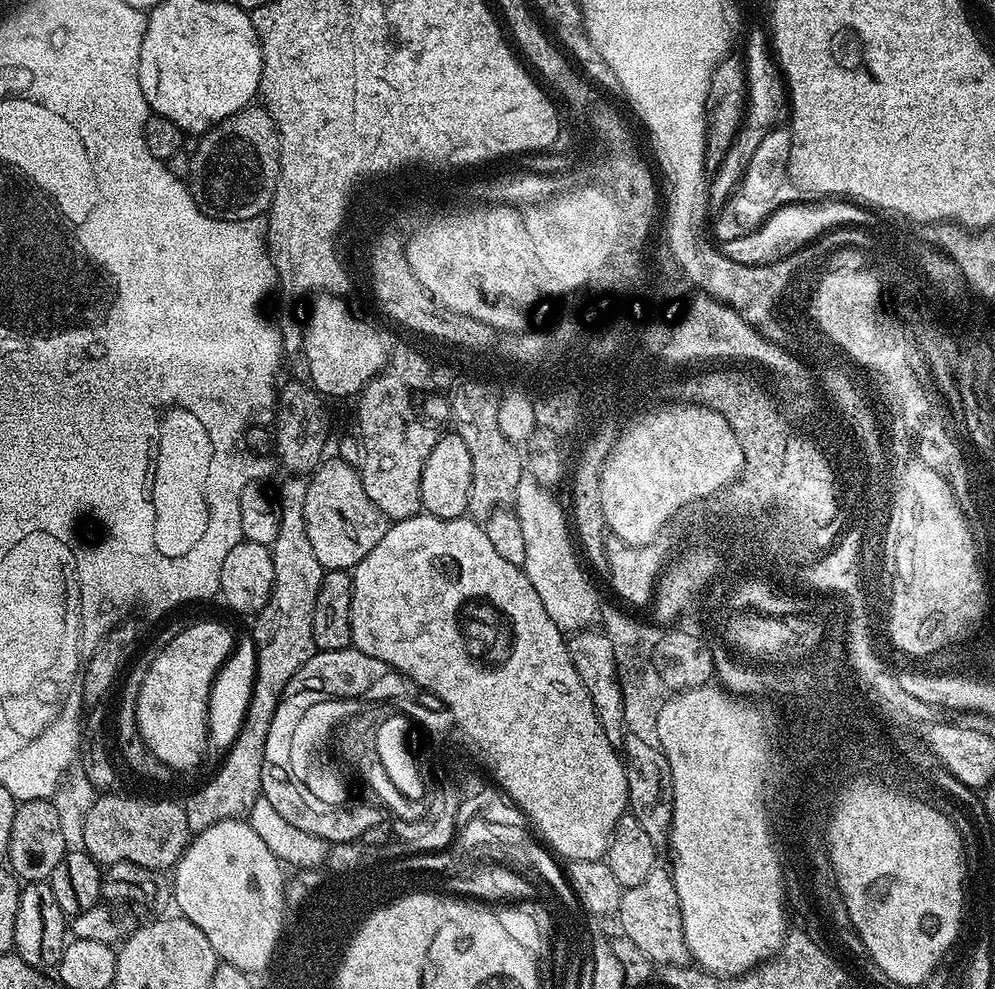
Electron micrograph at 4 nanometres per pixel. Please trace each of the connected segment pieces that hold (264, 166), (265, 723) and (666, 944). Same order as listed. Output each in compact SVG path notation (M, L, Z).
M249 106L240 112L230 114L221 124L216 124L209 132L203 133L199 137L200 145L196 148L196 153L192 156L192 169L186 175L186 183L196 200L196 205L204 211L207 216L212 216L216 220L249 220L255 216L263 217L272 206L272 199L276 193L276 183L280 177L280 135L276 129L274 118L270 115L267 108L263 106Z
M296 474L281 486L278 491L280 505L280 525L278 538L270 546L272 553L272 592L268 595L266 606L255 613L256 625L250 628L250 635L256 644L257 664L253 694L245 720L233 744L224 754L221 768L216 777L201 792L196 792L183 805L189 830L192 834L206 830L223 820L244 818L251 813L256 800L261 799L260 783L266 746L273 735L274 714L286 695L290 678L306 666L306 662L317 652L314 642L314 602L322 586L326 571L314 558L310 546L310 534L306 534L306 490L308 481Z
M667 867L652 868L650 874L646 874L646 882L638 882L638 886L621 891L618 919L619 931L630 938L630 942L634 942L634 946L638 946L638 950L642 950L642 954L646 954L653 965L689 963L678 894L672 885L672 873Z

